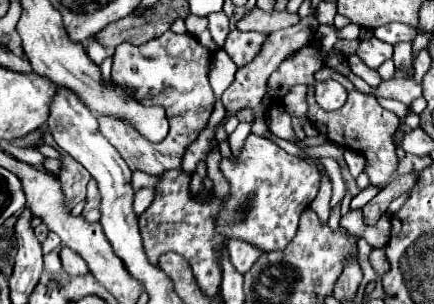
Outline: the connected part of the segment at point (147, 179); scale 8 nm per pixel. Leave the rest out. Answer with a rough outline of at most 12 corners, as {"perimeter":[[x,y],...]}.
{"perimeter":[[135,171],[131,185],[155,189],[157,175]]}

